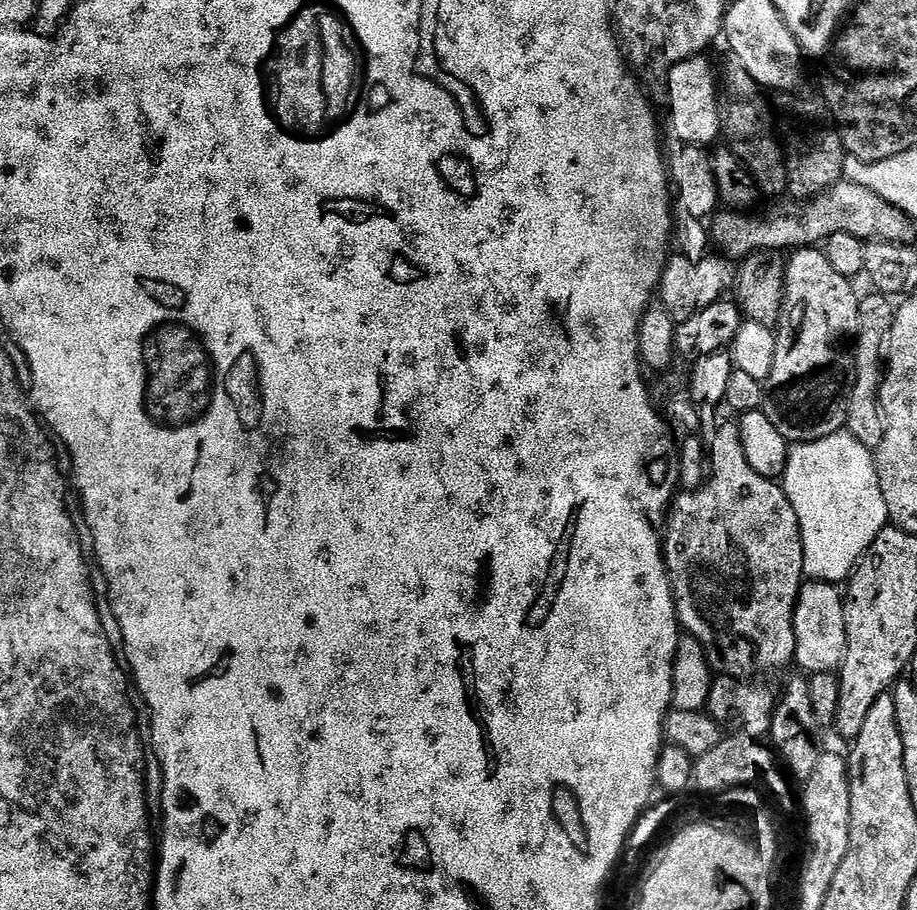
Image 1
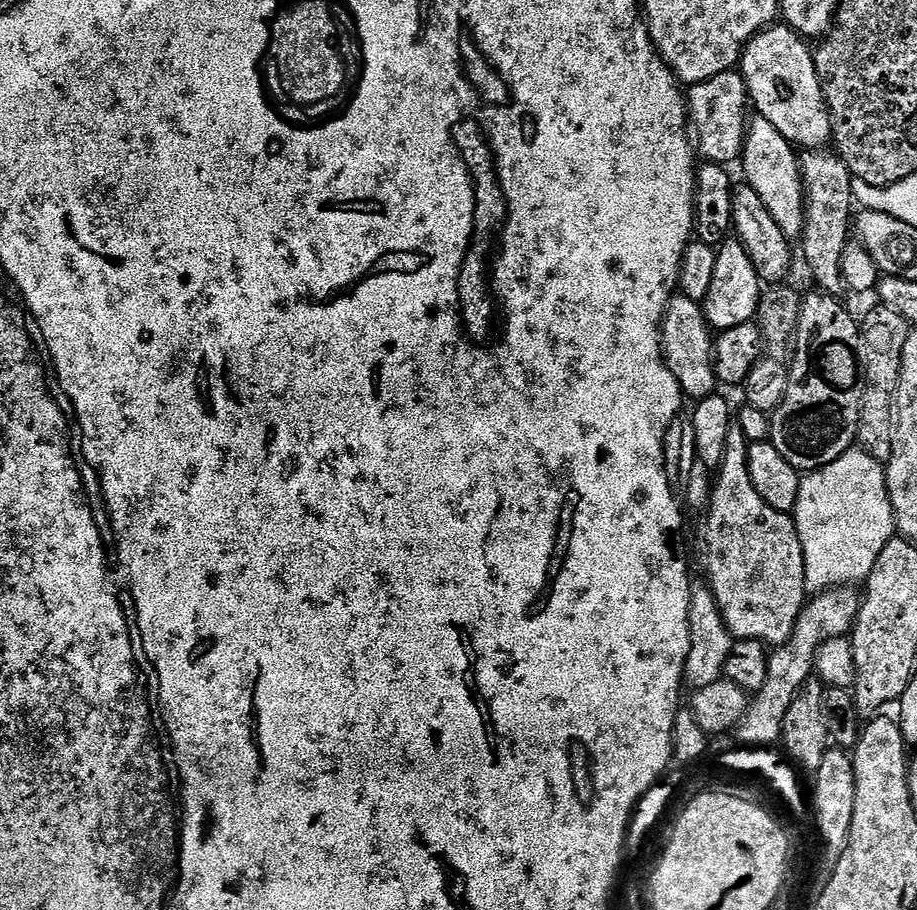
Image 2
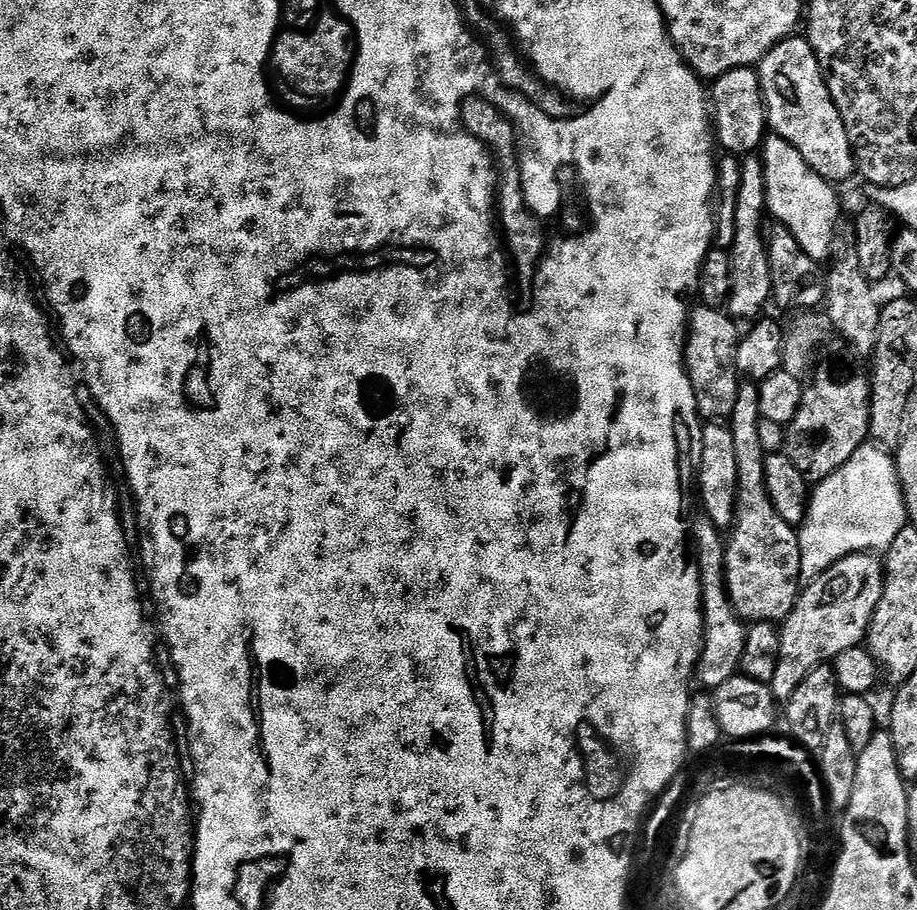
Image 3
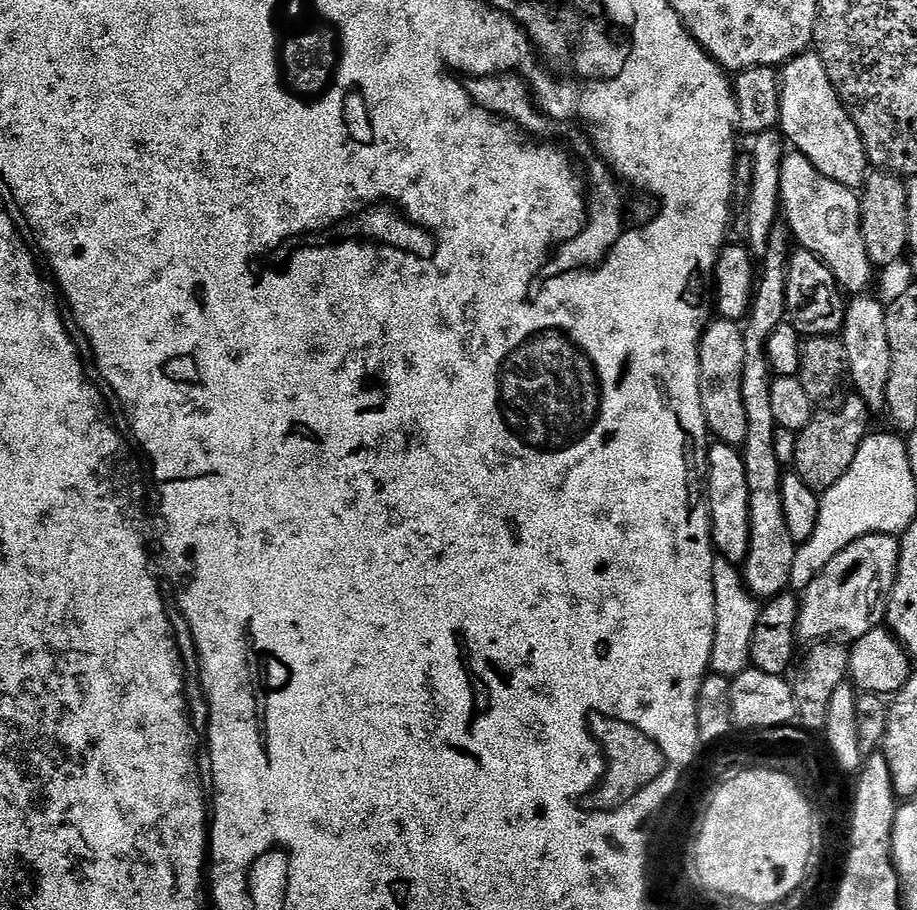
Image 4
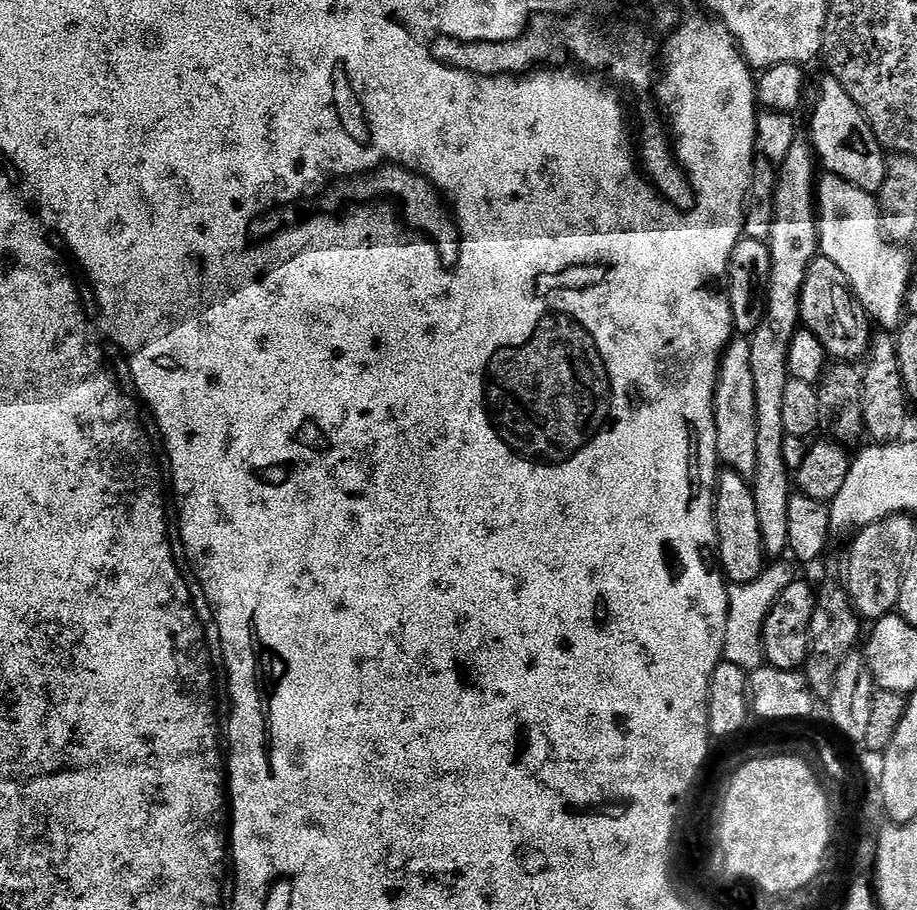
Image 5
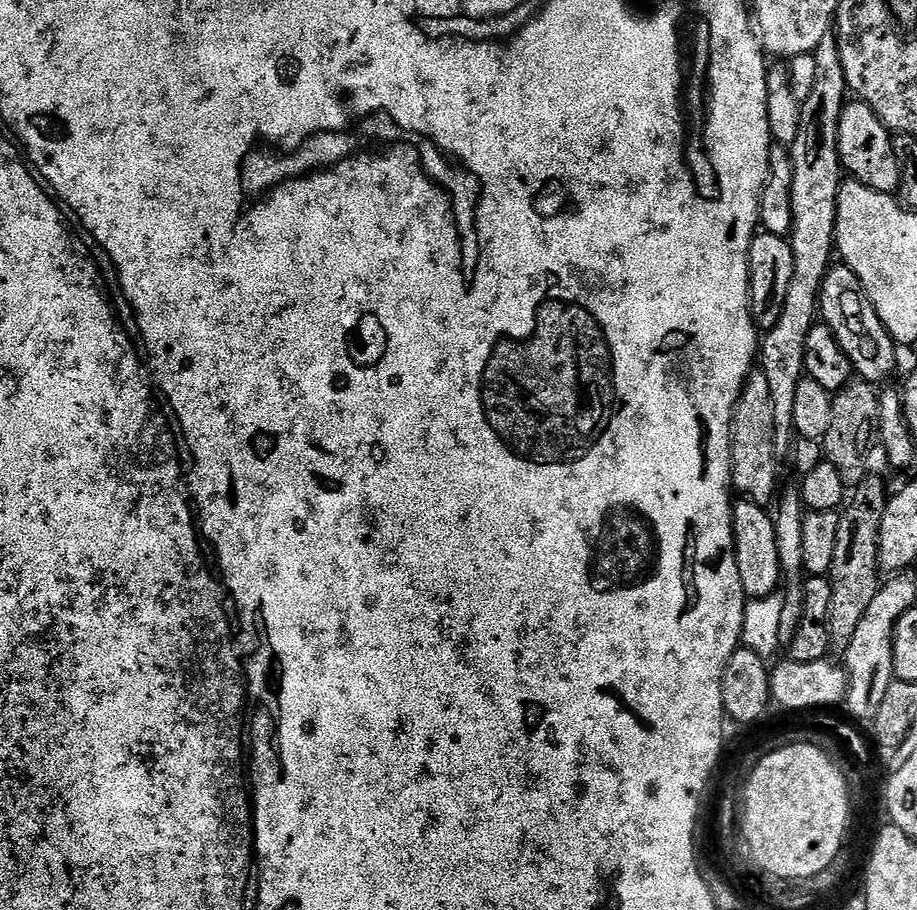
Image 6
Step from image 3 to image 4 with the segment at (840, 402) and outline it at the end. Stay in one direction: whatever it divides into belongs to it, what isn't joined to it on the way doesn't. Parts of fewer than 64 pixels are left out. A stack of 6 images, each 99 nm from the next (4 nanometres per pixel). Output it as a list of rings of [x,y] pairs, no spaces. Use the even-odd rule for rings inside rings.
[[[850,394],[837,408],[824,406],[813,411],[812,420],[797,435],[798,454],[794,465],[795,475],[813,488],[817,494],[824,493],[846,470],[850,470],[850,462],[854,462],[854,454],[858,454],[860,443],[869,435],[868,418],[870,411],[866,402],[857,394]]]

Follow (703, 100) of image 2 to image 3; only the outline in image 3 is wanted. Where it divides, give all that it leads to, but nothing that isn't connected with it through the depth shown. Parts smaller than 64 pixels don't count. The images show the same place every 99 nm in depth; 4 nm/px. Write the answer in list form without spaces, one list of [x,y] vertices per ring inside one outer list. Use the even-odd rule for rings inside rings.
[[[755,67],[735,68],[719,76],[710,84],[710,104],[714,109],[714,136],[719,147],[728,154],[752,154],[763,145],[768,127],[768,108],[764,104],[764,91],[760,85],[760,73]]]

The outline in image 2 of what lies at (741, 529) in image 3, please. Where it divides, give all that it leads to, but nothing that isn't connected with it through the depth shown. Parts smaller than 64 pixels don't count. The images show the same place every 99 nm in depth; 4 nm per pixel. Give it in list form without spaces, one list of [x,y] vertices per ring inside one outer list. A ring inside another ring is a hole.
[[[733,430],[728,435],[726,454],[711,485],[711,500],[705,519],[696,532],[696,552],[700,555],[703,579],[712,592],[728,631],[736,640],[757,640],[765,646],[783,646],[806,603],[806,566],[802,542],[798,538],[795,519],[787,512],[774,510],[754,490],[748,469],[748,445],[743,431]]]

